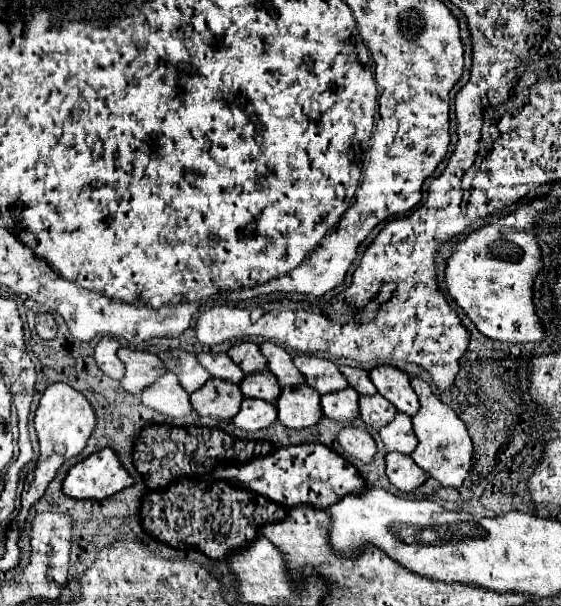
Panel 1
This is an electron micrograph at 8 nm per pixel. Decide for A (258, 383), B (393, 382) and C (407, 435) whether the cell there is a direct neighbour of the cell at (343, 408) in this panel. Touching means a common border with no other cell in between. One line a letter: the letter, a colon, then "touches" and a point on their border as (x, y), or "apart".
A: apart
B: apart
C: apart

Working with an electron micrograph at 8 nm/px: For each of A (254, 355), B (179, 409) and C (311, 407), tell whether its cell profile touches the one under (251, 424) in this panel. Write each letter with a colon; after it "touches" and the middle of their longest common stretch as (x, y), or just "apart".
A: apart
B: apart
C: touches (276, 410)

